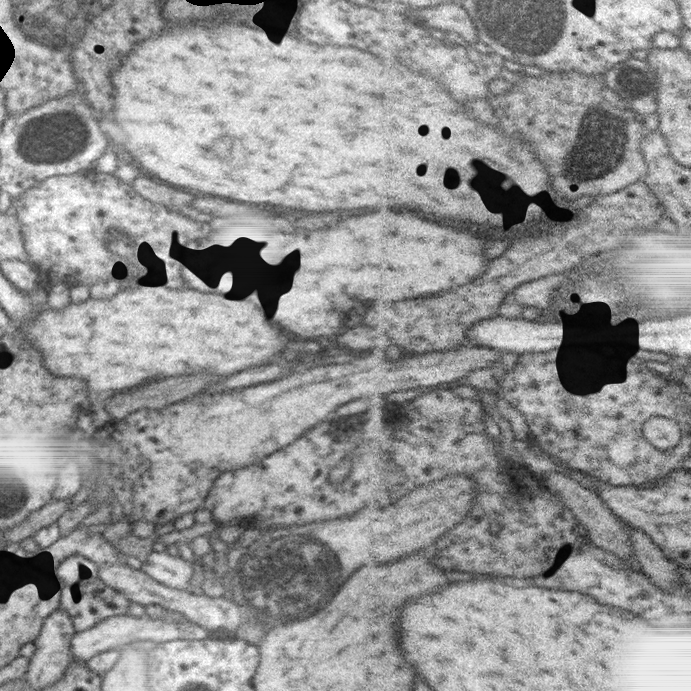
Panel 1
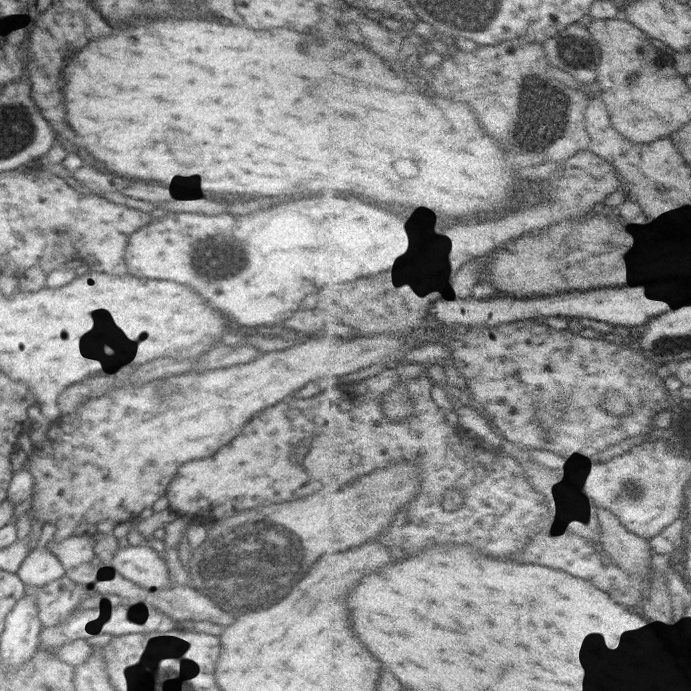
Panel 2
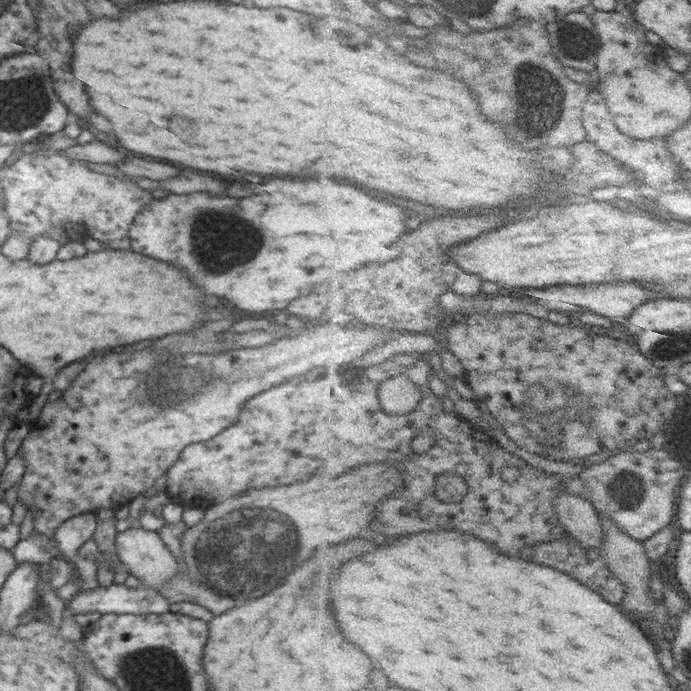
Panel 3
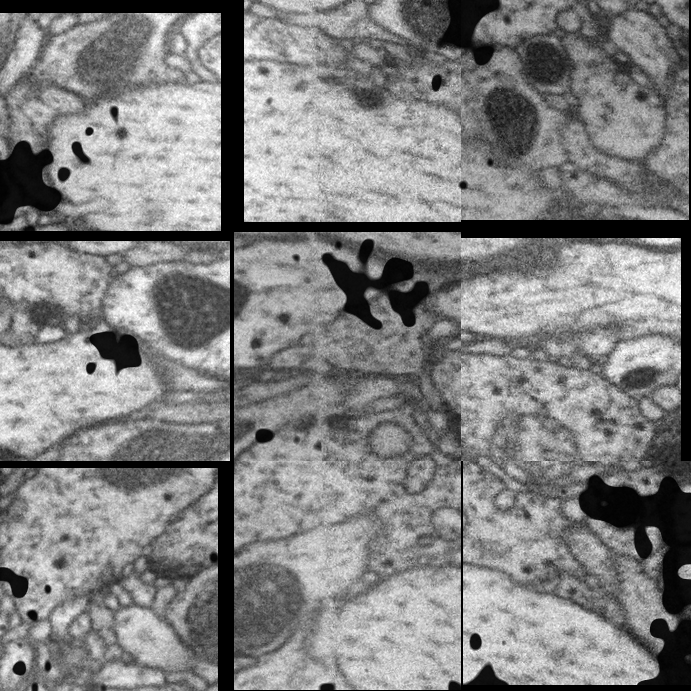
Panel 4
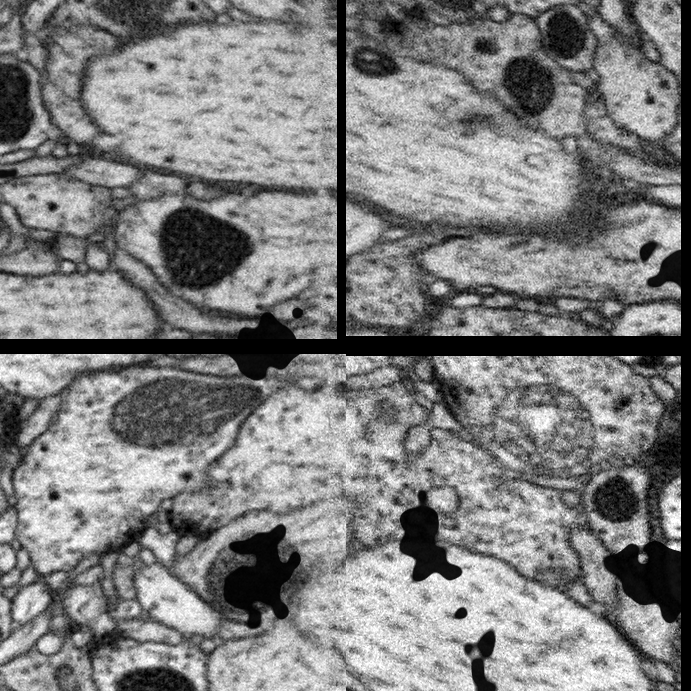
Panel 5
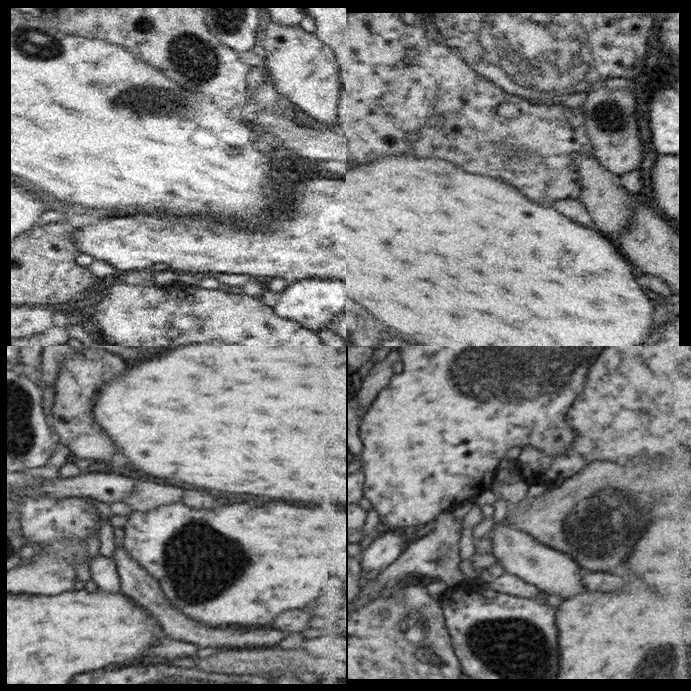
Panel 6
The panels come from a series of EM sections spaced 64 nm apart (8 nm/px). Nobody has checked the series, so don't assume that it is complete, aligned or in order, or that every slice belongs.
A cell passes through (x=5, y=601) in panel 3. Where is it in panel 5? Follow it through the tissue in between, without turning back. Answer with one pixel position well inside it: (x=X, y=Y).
(x=34, y=600)

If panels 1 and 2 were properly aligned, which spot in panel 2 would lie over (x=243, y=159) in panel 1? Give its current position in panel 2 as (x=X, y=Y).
(x=186, y=148)

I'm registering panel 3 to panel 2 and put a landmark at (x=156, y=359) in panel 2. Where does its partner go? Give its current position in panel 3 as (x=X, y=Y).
(x=159, y=340)

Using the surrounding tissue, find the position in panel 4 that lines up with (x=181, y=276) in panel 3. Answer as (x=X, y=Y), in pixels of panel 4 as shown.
(x=158, y=350)

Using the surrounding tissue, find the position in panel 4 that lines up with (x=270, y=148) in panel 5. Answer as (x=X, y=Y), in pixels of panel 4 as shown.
(x=269, y=187)

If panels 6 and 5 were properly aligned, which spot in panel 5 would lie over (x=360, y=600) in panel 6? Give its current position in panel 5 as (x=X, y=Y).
(x=10, y=646)

